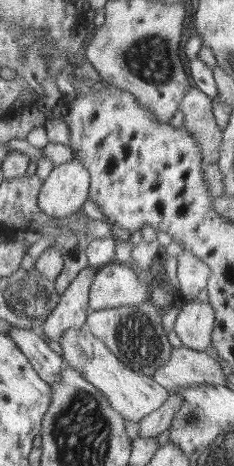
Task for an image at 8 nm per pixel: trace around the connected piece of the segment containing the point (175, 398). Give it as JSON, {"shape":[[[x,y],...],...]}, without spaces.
{"shape":[[[168,391],[167,400],[157,410],[147,414],[145,418],[139,420],[139,437],[143,438],[155,438],[161,434],[164,430],[169,429],[173,418],[175,418],[175,412],[181,408],[183,399],[179,393],[175,391]]]}

